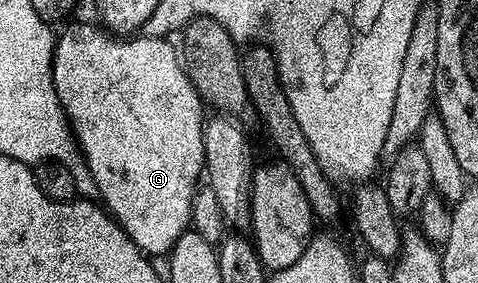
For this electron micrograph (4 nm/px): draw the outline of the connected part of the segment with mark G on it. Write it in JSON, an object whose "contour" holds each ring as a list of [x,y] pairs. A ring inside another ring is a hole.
{"contour":[[[79,23],[72,31],[60,34],[55,40],[55,52],[53,53],[53,85],[57,97],[63,106],[63,114],[69,120],[69,126],[75,136],[79,150],[83,152],[83,160],[87,162],[91,170],[93,181],[97,185],[102,202],[106,210],[110,212],[116,223],[123,228],[125,234],[143,250],[144,255],[154,257],[166,256],[177,240],[183,236],[184,231],[191,227],[191,202],[195,192],[201,183],[201,176],[205,171],[205,153],[203,152],[203,115],[204,100],[198,89],[191,83],[191,78],[183,70],[180,56],[167,44],[163,37],[116,37],[114,34],[105,33],[102,26],[94,27],[91,23]]]}

